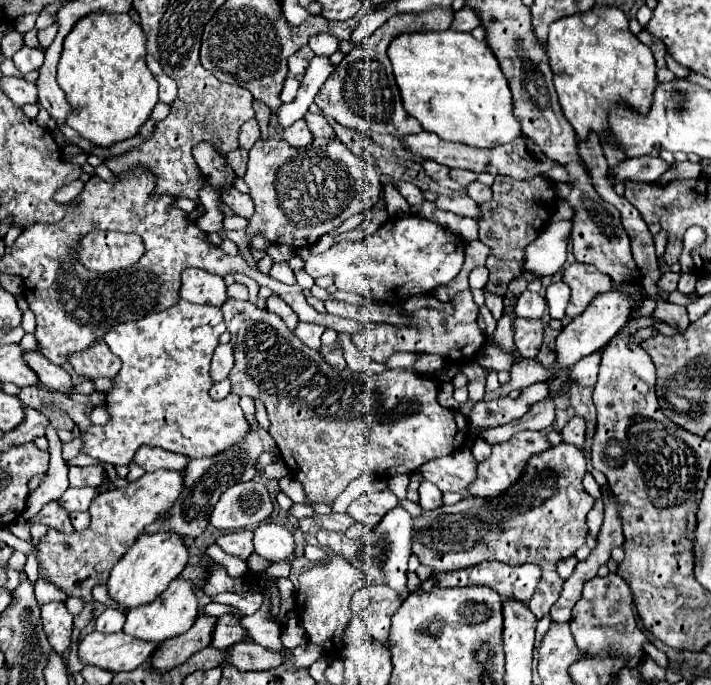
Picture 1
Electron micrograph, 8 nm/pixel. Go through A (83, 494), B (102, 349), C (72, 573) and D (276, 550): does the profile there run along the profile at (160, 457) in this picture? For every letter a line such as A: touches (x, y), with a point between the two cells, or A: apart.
A: apart
B: apart
C: touches (165, 468)
D: apart

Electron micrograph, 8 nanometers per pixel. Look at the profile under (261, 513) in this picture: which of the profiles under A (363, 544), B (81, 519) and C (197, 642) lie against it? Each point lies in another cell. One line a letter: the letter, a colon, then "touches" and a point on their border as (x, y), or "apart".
A: apart
B: apart
C: apart

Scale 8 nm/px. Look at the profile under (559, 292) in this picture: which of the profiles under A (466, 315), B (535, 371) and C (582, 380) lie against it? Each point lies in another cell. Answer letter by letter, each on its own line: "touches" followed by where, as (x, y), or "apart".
A: apart
B: apart
C: apart

